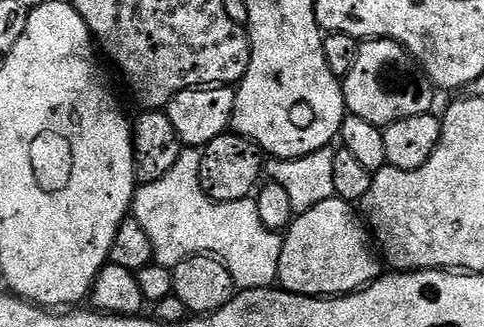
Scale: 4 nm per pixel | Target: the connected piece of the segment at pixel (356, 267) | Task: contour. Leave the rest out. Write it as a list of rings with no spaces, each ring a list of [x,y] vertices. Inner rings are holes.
[[[330,199],[318,202],[310,210],[299,213],[283,233],[284,245],[280,259],[279,287],[285,292],[293,292],[299,296],[327,298],[330,296],[348,296],[380,279],[382,260],[374,247],[374,237],[361,213],[346,200]]]

